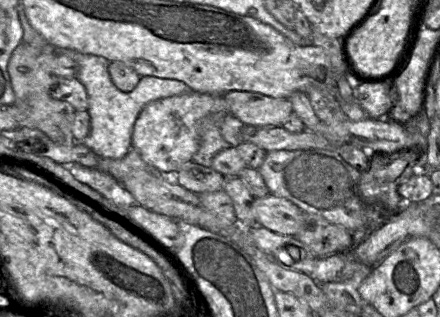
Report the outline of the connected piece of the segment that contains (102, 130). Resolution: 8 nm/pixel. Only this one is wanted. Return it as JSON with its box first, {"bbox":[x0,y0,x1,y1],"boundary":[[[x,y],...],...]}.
{"bbox":[67,51,191,159],"boundary":[[[75,51],[67,52],[77,63],[77,79],[81,81],[88,95],[88,113],[90,115],[90,132],[82,143],[97,155],[109,159],[121,159],[128,154],[132,145],[132,133],[135,121],[141,110],[150,102],[191,92],[183,82],[154,76],[141,77],[131,92],[120,91],[112,82],[104,58]]]}

